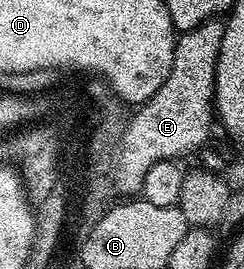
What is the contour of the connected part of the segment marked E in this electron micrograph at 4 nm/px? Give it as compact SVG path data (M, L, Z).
M206 19L197 29L182 32L175 40L173 65L169 77L153 93L153 97L126 120L126 127L113 159L113 179L123 191L139 193L143 190L145 173L157 161L178 160L179 155L198 152L208 142L213 123L215 102L215 70L221 53L221 37L225 37L224 20Z

